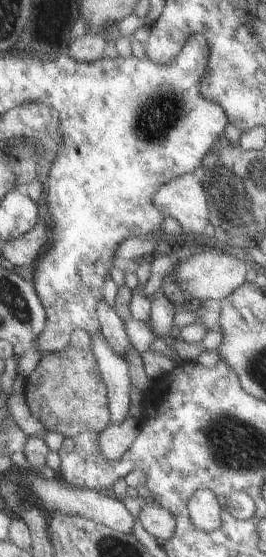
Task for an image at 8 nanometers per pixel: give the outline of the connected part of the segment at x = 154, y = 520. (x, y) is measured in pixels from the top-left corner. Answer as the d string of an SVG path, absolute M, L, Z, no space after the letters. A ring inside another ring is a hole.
M154 500L145 505L139 517L146 529L160 539L171 540L177 532L178 520L173 511L156 503Z

